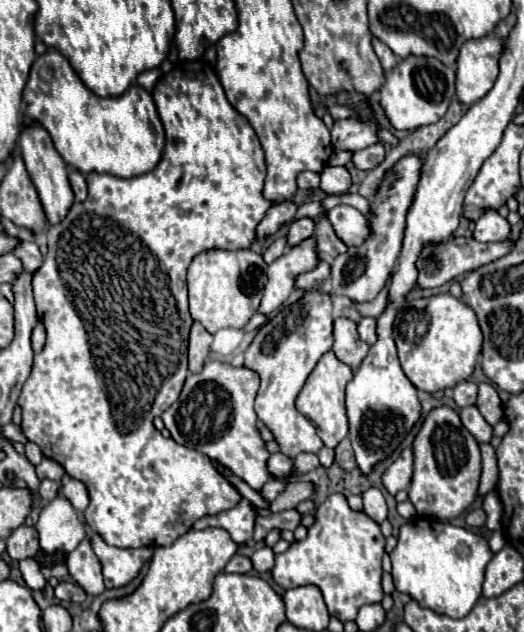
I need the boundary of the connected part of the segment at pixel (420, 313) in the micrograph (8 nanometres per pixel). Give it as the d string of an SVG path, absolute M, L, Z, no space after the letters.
M449 293L405 303L393 325L393 339L399 351L403 373L417 389L429 393L455 387L457 383L469 379L483 343L473 309Z

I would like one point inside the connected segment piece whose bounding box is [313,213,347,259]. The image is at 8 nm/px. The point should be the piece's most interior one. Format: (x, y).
(329, 246)

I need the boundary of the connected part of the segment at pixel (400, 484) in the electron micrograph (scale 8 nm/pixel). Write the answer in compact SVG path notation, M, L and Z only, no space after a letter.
M403 449L401 455L385 469L385 473L381 475L381 481L385 489L391 495L395 495L397 491L409 487L411 475L413 475L413 453L411 449Z

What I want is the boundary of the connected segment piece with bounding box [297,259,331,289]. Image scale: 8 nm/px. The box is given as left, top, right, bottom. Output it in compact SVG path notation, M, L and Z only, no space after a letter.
M319 259L315 269L311 269L309 273L301 273L301 277L297 277L297 287L301 287L301 289L313 289L313 287L321 285L323 281L327 281L329 273L331 273L329 263L325 259Z

